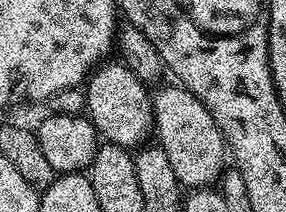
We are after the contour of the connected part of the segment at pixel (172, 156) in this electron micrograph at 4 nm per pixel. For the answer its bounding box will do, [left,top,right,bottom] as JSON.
[151,87,227,190]

